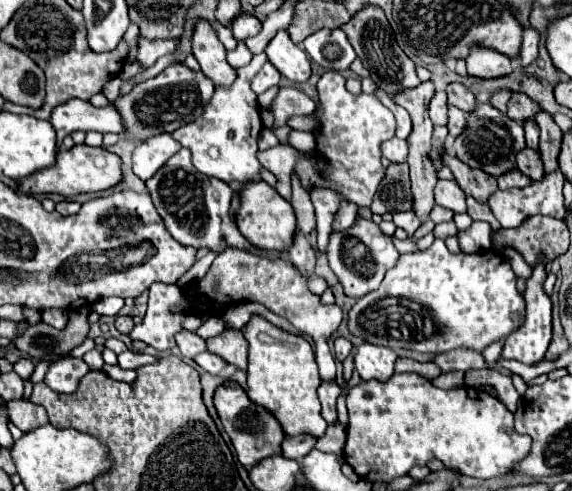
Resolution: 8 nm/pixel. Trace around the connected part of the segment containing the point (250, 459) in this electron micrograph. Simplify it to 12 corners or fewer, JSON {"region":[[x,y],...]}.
{"region":[[237,383],[213,405],[245,469],[281,453],[279,421]]}

